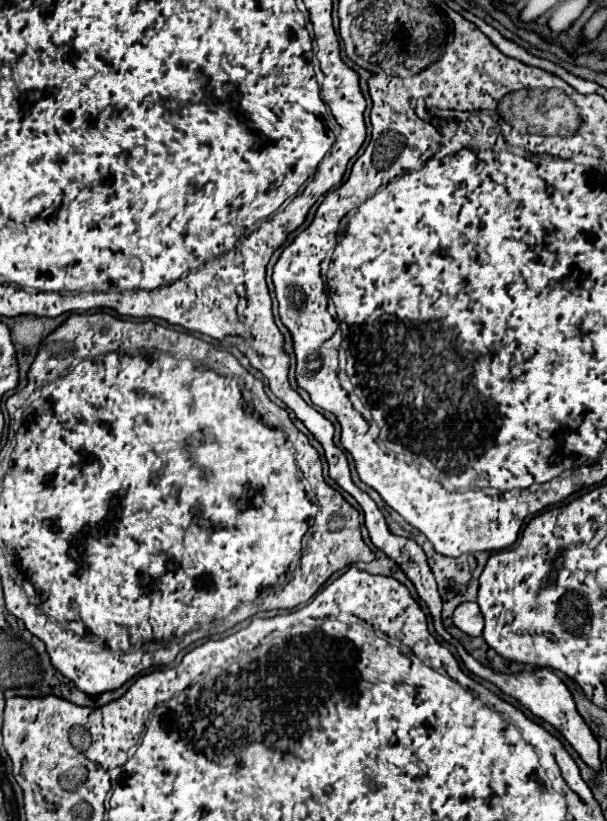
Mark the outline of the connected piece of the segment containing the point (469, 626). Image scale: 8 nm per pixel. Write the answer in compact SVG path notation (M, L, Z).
M462 603L462 605L458 605L456 611L454 611L454 625L462 633L466 633L470 637L482 635L484 621L482 621L482 615L480 615L478 603Z

